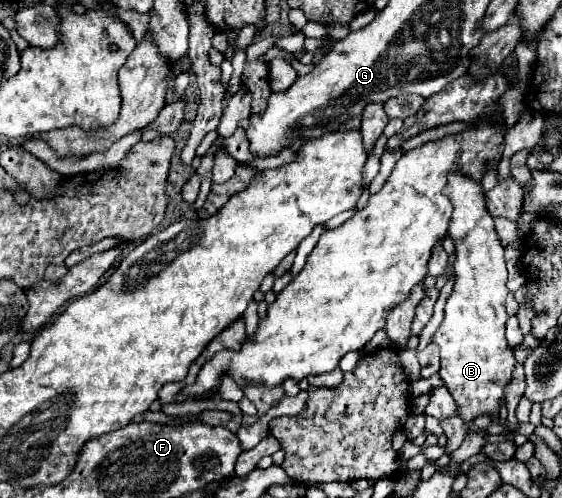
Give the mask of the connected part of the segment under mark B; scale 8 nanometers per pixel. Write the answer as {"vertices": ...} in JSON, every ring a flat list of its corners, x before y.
{"vertices":[[455,173,455,175,449,175,445,195,453,203,449,235,455,241,455,255,457,255,455,267,453,267,455,269,455,287,447,299,445,317,443,317,439,331,433,337,433,343,437,343,441,347,439,375,443,379,443,385,449,389,451,397,455,399,457,415,463,419,463,423,469,431,471,423,481,415,489,415,493,419,499,417,499,411,505,405,505,387,513,379,515,357,505,339,505,323,507,323,505,297,509,293,509,289,505,287,507,269,505,269,505,259,503,259,503,247,499,247,499,237,495,235,493,219,491,219,491,215,487,215,487,209,485,209,485,197,483,197,481,185,467,179,465,175]]}

